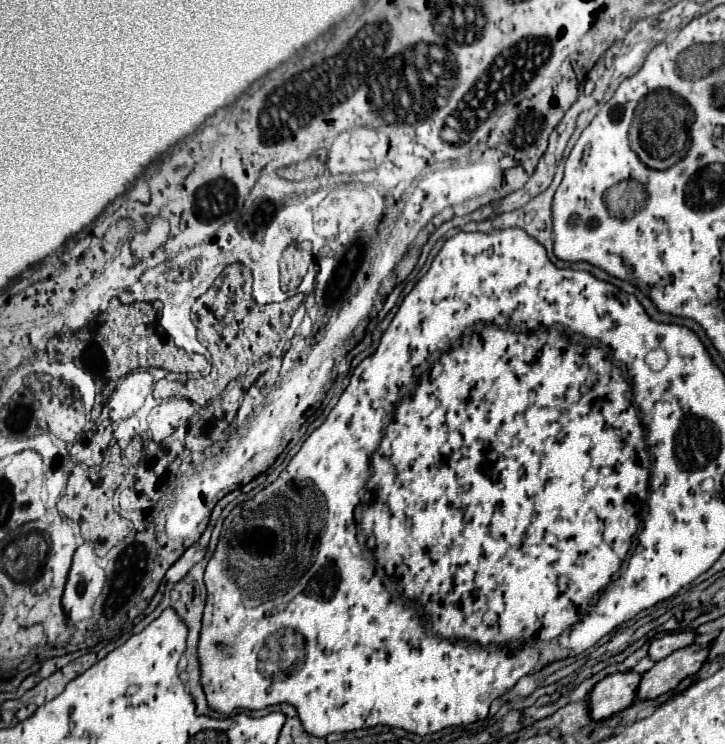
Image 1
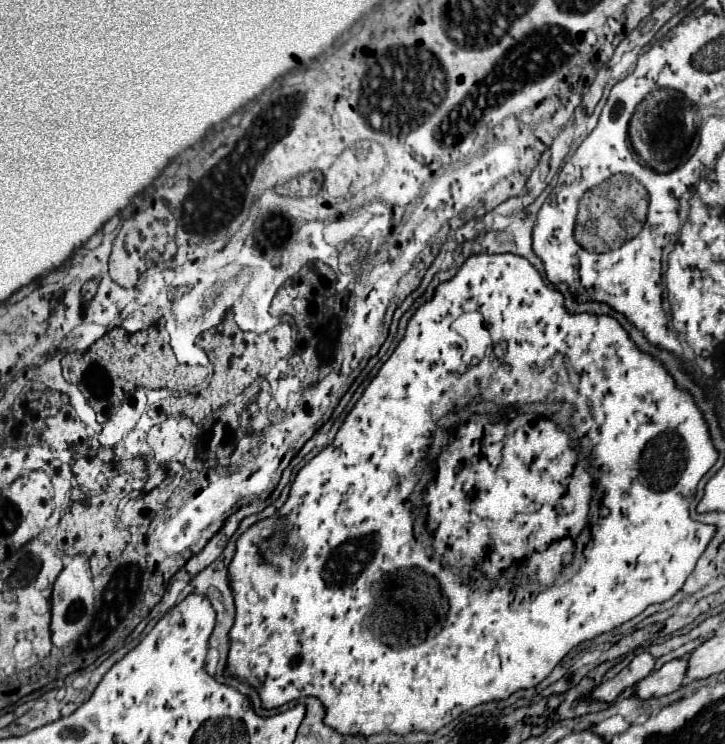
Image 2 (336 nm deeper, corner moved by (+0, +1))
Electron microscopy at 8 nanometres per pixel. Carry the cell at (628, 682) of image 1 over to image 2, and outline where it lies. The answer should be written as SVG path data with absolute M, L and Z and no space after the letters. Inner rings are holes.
M674 659L650 673L648 677L640 679L634 685L634 695L638 699L652 699L668 695L684 683L684 671L686 671L686 659Z

